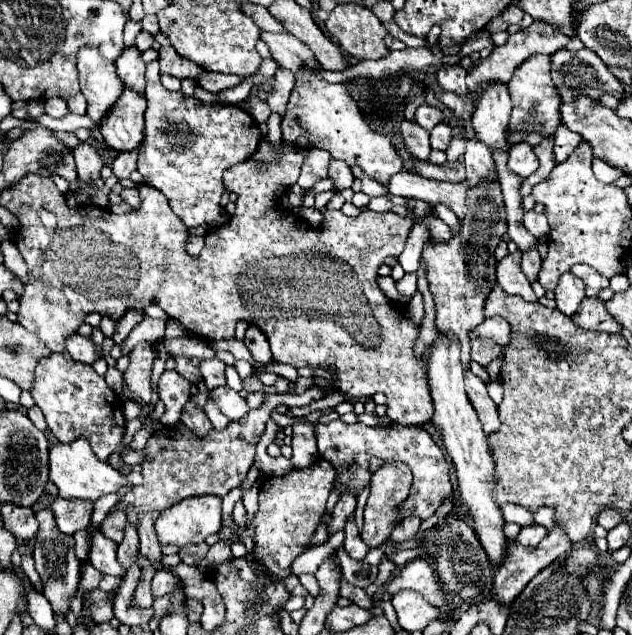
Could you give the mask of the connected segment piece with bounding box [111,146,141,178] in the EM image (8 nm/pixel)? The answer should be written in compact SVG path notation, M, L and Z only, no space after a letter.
M133 148L129 152L119 152L119 156L113 160L113 174L123 178L123 176L129 176L135 168L137 168L137 156L139 156L139 148Z

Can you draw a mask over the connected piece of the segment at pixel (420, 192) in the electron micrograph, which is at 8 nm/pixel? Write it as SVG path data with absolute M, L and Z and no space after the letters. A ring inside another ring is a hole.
M399 172L389 178L387 190L393 196L419 198L429 204L445 204L457 214L459 220L463 220L467 212L467 184L437 182L427 180L415 172Z

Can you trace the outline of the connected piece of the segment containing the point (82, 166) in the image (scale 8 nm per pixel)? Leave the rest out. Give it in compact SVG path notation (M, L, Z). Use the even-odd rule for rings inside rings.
M81 142L77 148L71 150L71 154L75 158L77 174L79 174L81 182L89 182L89 180L97 180L99 178L99 172L103 168L103 160L101 160L99 152L91 144Z

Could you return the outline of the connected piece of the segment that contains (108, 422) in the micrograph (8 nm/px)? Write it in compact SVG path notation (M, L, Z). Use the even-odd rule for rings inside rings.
M67 352L43 358L35 368L31 396L45 414L49 430L57 438L57 442L69 444L83 436L89 440L93 454L103 462L113 452L121 450L121 440L125 432L123 400L105 384L103 376L99 376L91 368L91 364L75 362Z

